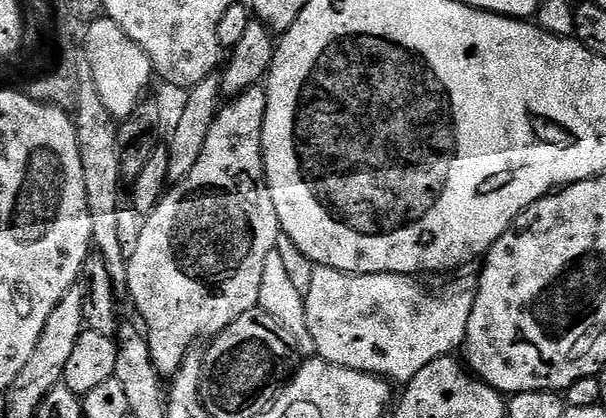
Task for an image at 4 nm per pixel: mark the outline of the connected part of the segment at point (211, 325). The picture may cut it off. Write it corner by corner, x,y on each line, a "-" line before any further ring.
258,85
221,105
214,124
210,124
210,136
206,136
198,164
194,164
190,176
175,183
145,217
138,248
129,257
127,297
132,298
141,320
148,325
150,356
162,376
176,373
199,338
208,340
221,334
242,312
259,307
266,256
276,249
276,241
282,233
264,176
264,149
260,143
267,103
268,91

